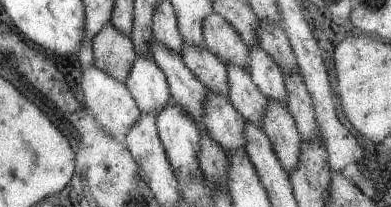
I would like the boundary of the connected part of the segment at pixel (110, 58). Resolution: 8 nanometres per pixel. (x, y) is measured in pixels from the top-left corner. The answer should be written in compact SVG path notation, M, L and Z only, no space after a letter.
M108 23L94 37L92 46L96 68L125 82L137 54L130 36L118 32L117 28Z

